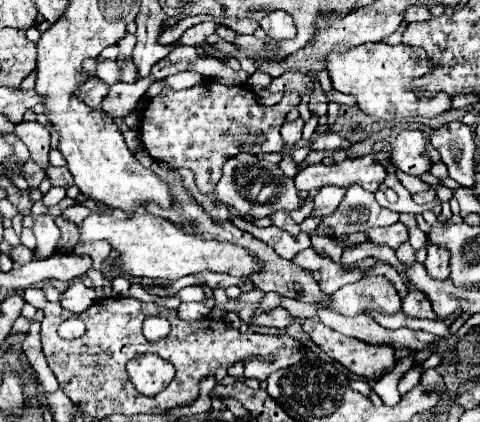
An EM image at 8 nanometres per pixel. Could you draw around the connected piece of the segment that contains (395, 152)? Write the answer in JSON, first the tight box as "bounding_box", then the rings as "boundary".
{"bounding_box":[390,130,432,176],"boundary":[[[402,130],[398,132],[396,140],[392,142],[390,160],[396,168],[400,168],[406,174],[420,176],[430,170],[432,162],[426,158],[426,146],[424,146],[424,134],[420,130]]]}

